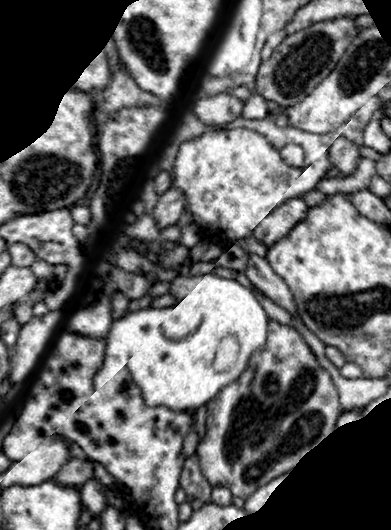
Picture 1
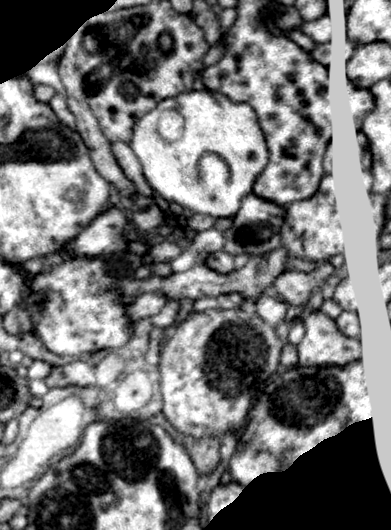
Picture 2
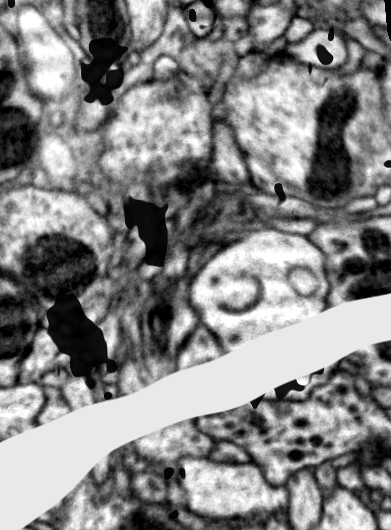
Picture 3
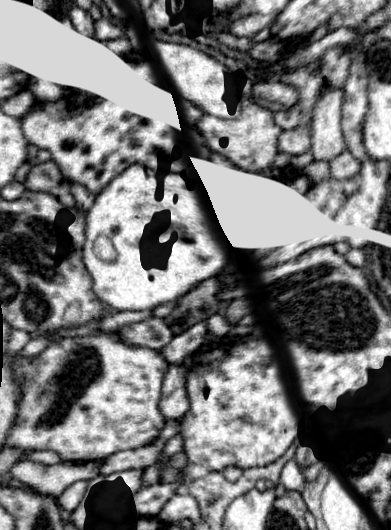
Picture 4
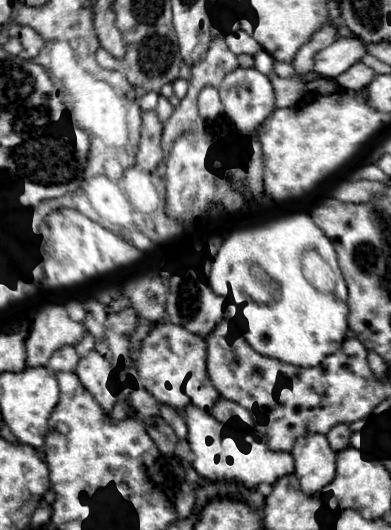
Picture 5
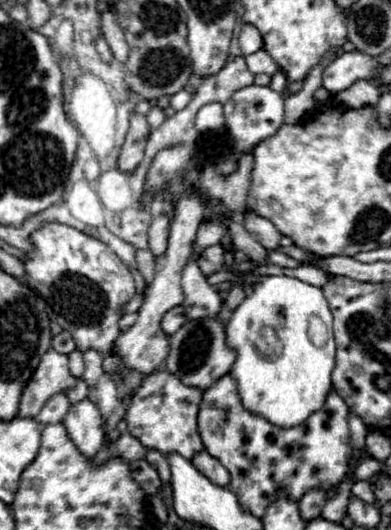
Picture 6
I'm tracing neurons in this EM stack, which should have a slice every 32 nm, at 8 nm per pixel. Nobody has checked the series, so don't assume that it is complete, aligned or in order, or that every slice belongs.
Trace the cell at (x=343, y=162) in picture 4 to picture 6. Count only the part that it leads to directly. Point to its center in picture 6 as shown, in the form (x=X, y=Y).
(x=55, y=409)

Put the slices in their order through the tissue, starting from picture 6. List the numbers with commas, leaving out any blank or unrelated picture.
6, 5, 2, 3, 1, 4

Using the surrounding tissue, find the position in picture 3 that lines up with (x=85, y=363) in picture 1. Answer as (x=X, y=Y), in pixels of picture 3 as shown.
(x=211, y=352)

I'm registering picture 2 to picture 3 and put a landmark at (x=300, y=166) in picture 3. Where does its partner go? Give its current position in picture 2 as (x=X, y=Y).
(x=58, y=175)

